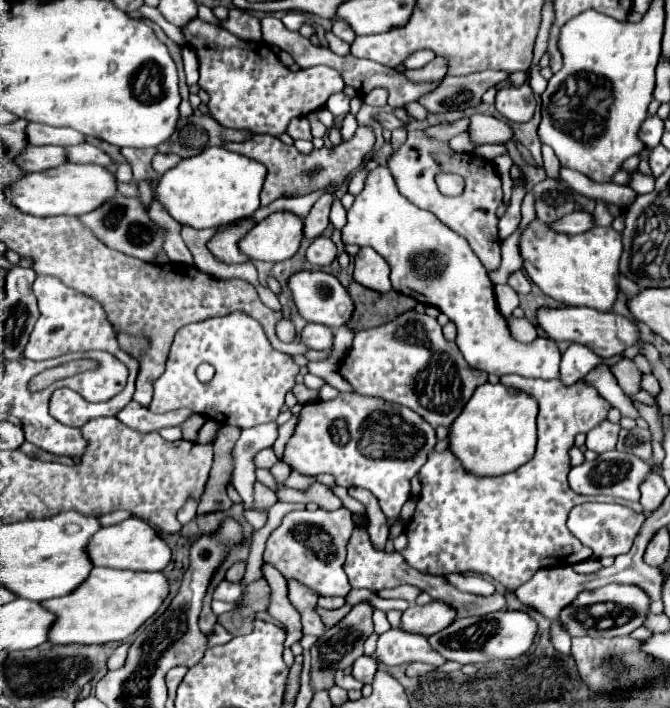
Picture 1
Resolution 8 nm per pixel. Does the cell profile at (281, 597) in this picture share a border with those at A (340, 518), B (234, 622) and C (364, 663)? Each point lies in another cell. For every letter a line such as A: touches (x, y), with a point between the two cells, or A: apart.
A: touches (276, 569)
B: touches (270, 591)
C: apart

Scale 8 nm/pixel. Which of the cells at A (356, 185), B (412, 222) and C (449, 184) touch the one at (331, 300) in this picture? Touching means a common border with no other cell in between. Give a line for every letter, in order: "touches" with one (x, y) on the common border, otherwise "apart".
A: apart
B: apart
C: apart

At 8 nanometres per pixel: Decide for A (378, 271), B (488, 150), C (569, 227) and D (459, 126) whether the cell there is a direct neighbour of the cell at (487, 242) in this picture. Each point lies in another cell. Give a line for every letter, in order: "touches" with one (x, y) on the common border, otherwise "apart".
A: apart
B: touches (482, 157)
C: apart
D: touches (434, 137)

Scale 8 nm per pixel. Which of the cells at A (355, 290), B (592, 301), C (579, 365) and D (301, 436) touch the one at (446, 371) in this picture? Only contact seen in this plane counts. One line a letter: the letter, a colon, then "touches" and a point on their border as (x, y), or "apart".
A: touches (385, 323)
B: apart
C: apart
D: touches (400, 404)

